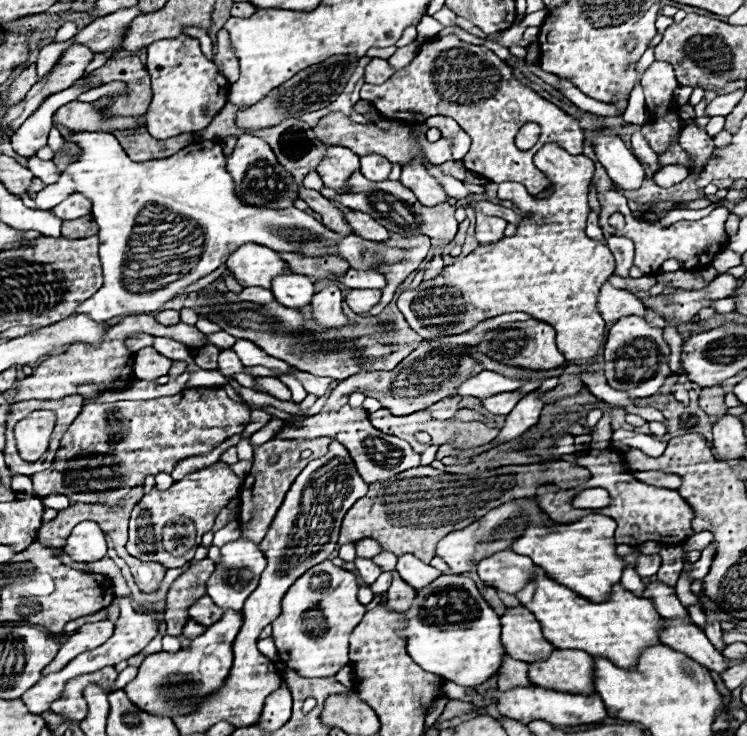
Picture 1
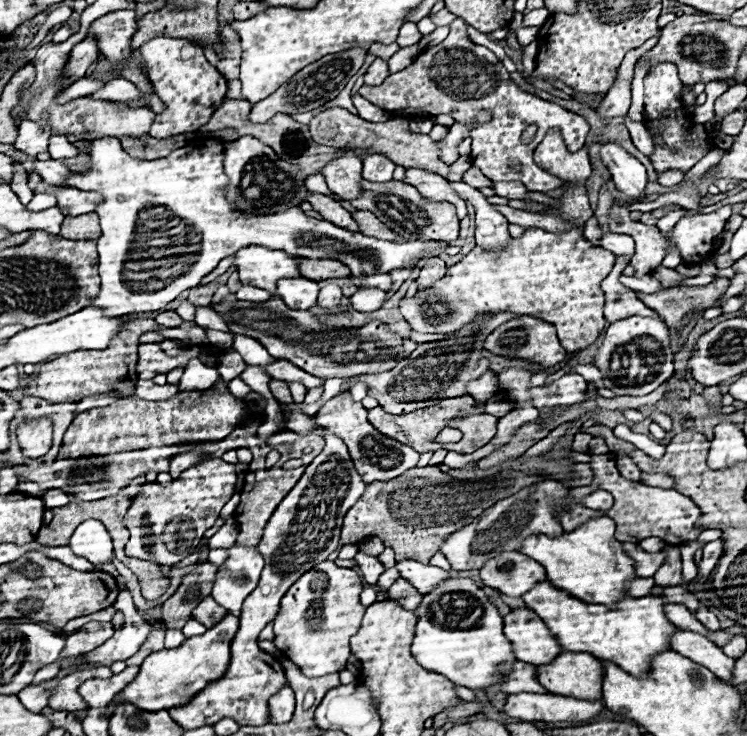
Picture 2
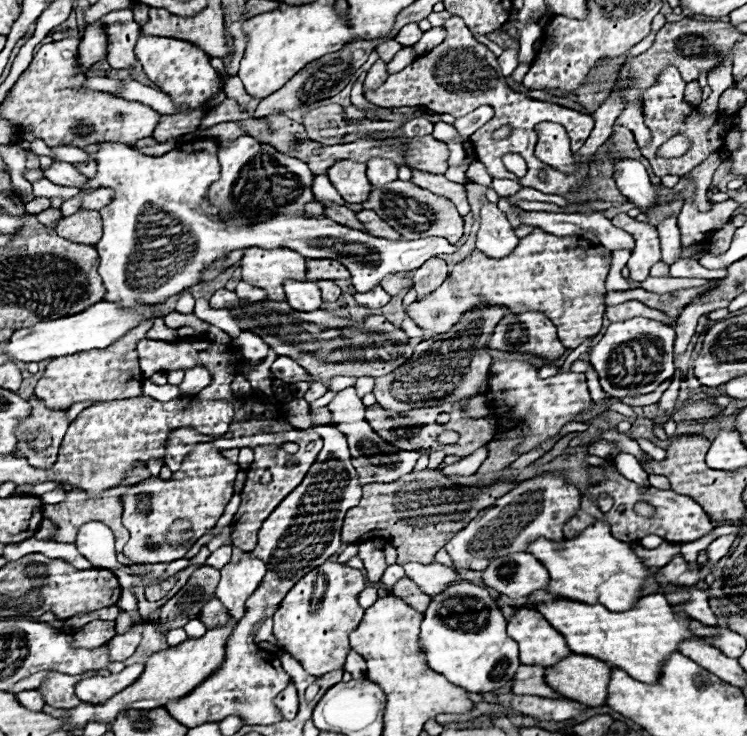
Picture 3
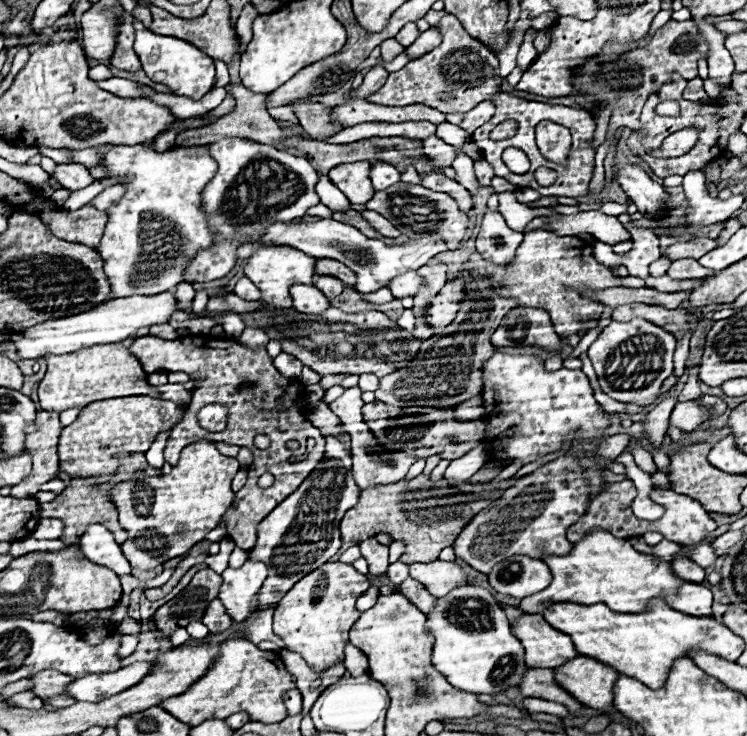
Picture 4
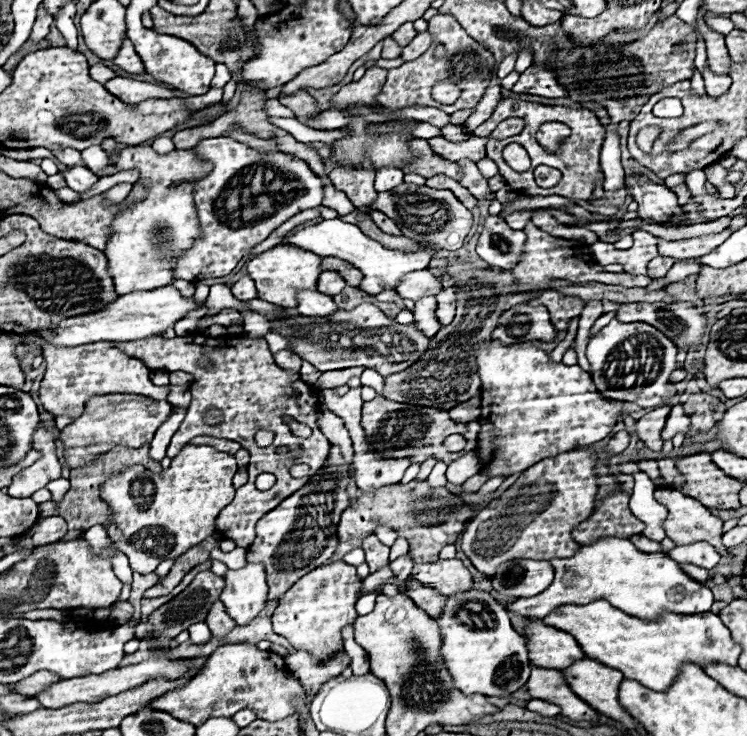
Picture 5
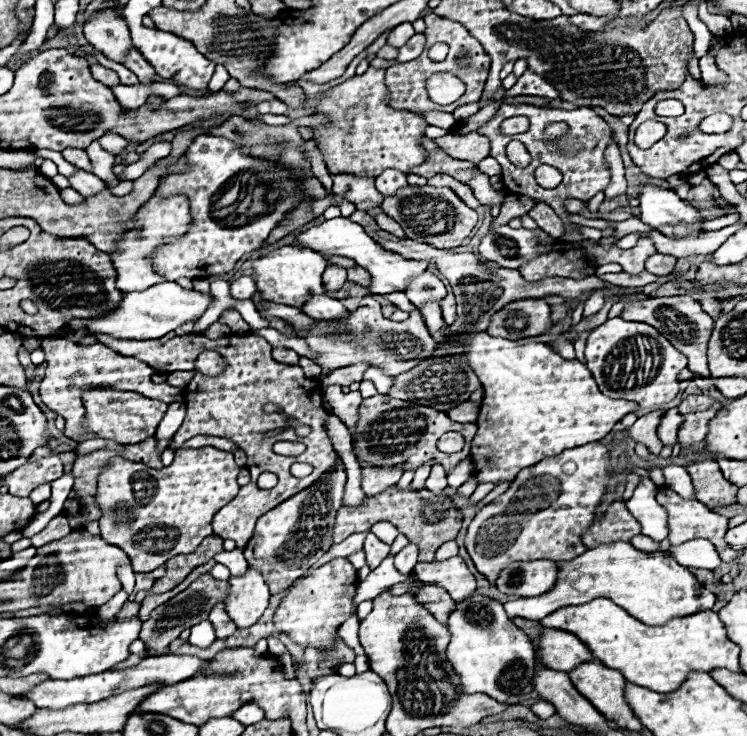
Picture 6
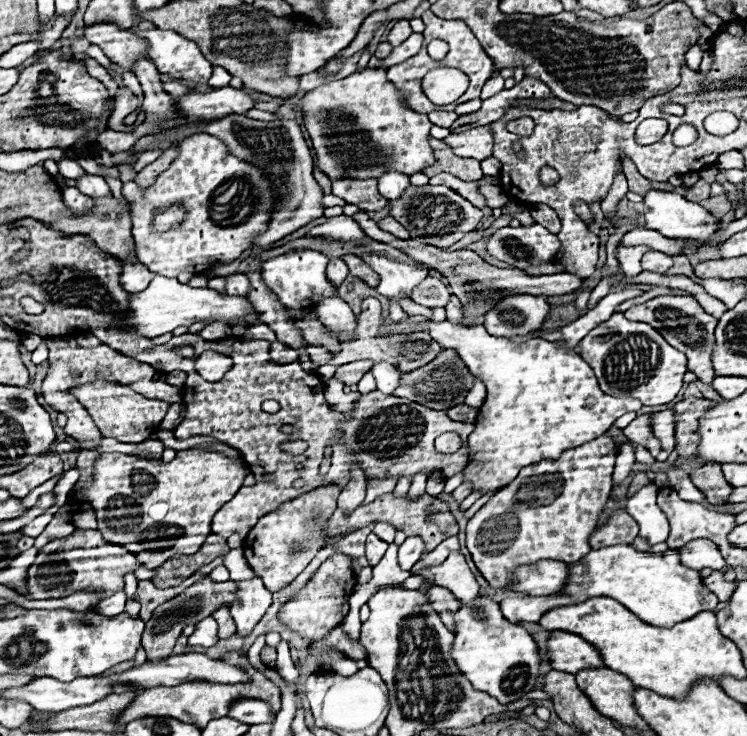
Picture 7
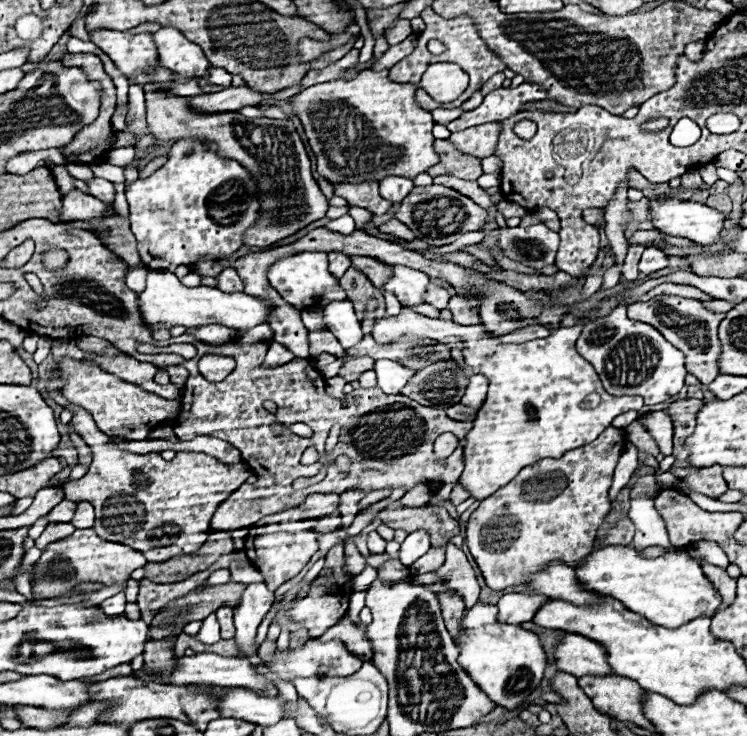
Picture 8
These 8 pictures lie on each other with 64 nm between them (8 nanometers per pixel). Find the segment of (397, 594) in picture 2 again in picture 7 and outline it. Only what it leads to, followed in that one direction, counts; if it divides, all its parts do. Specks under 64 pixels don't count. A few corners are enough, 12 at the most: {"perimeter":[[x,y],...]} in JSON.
{"perimeter":[[442,586],[426,590],[432,608],[454,632],[454,614],[462,604]]}

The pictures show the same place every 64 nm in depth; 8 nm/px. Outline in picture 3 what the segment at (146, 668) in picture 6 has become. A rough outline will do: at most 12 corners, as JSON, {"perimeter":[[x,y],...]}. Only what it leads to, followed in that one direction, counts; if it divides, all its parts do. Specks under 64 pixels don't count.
{"perimeter":[[144,664],[76,684],[82,702],[104,704],[142,674]]}

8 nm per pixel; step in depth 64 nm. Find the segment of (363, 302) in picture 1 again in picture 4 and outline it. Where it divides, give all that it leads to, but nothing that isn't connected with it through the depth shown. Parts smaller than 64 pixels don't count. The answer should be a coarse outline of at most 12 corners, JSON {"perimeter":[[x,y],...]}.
{"perimeter":[[388,288],[362,294],[362,300],[370,304],[386,304],[394,300]]}

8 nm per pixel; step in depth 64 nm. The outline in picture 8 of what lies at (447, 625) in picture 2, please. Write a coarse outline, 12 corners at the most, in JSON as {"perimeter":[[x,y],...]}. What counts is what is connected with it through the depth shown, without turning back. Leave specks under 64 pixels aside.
{"perimeter":[[464,610],[458,664],[498,706],[540,686],[538,636]]}

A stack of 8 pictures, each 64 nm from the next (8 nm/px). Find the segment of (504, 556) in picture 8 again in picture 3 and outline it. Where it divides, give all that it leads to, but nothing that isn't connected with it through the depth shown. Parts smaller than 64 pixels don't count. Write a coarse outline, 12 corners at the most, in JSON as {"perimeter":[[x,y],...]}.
{"perimeter":[[540,474],[448,540],[454,568],[526,552],[580,508],[580,490]]}

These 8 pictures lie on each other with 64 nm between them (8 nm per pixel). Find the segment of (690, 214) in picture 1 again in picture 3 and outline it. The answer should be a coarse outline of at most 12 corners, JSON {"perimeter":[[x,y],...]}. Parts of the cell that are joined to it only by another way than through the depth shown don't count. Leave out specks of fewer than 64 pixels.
{"perimeter":[[677,217],[658,224],[662,262],[672,266],[680,260]]}

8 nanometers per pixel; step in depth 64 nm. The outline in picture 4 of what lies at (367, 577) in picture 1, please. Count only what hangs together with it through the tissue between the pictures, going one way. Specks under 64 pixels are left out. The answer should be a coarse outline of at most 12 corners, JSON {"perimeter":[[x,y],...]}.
{"perimeter":[[376,538],[360,542],[370,576],[382,576],[388,568],[388,546]]}

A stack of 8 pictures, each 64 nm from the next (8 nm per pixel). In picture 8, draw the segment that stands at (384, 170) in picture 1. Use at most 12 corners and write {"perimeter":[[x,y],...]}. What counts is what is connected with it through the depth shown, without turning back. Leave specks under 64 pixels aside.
{"perimeter":[[404,176],[380,180],[380,196],[400,202],[412,190],[412,180]]}

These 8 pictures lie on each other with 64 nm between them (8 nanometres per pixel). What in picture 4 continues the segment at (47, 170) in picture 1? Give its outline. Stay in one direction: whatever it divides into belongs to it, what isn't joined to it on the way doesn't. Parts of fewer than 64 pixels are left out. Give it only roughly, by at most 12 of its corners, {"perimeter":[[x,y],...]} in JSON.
{"perimeter":[[58,164],[52,178],[66,190],[94,182],[84,164]]}

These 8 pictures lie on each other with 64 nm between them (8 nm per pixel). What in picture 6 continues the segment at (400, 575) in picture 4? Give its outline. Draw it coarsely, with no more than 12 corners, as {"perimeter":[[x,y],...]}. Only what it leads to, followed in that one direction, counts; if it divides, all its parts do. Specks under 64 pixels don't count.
{"perimeter":[[408,544],[394,556],[400,574],[412,574],[418,548]]}

